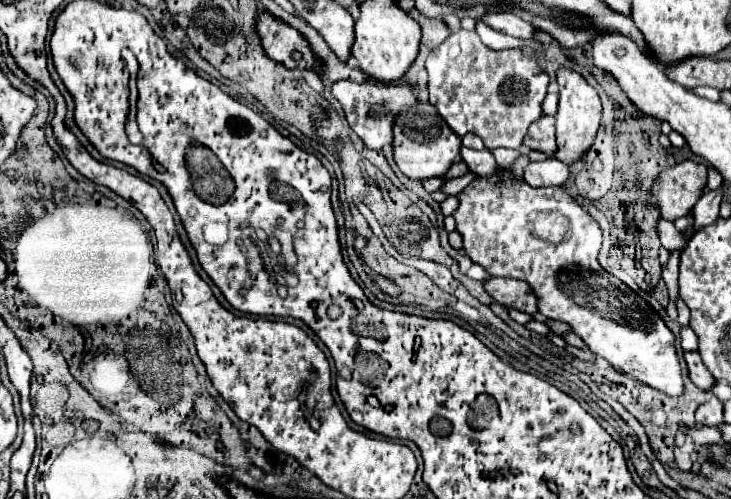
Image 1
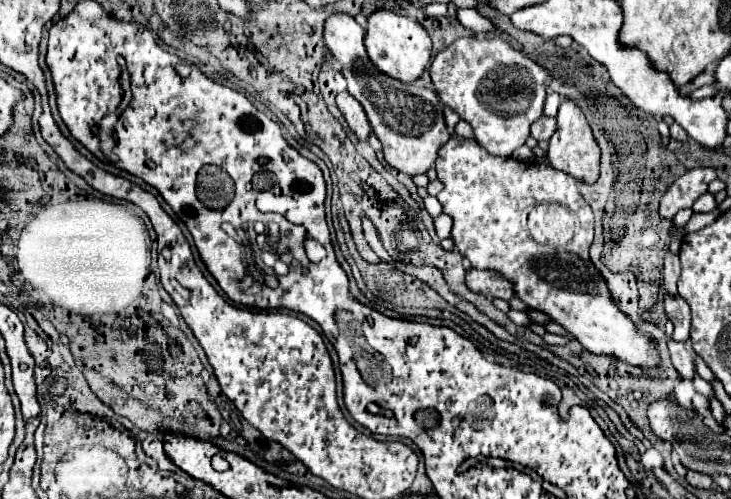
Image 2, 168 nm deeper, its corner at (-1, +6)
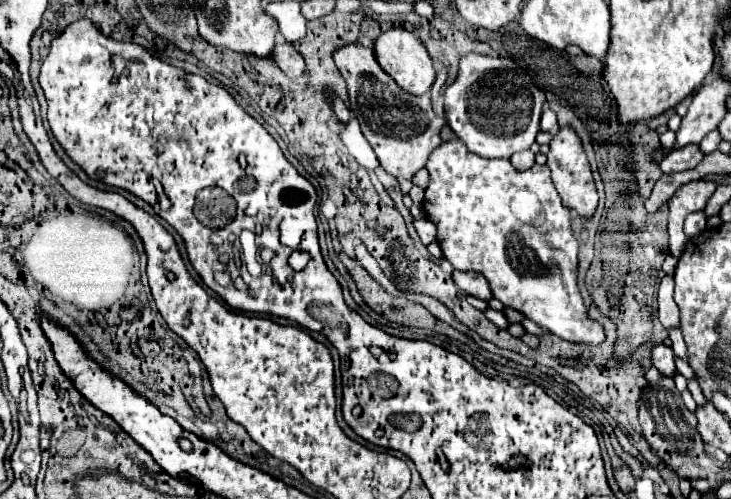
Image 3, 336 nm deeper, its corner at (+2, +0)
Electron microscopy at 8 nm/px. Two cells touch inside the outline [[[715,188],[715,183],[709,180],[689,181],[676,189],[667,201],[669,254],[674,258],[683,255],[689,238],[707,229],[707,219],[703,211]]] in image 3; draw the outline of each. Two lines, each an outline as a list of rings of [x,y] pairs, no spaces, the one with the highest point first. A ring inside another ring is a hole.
[[[700,179],[689,181],[676,189],[671,199],[667,201],[669,208],[669,254],[679,258],[685,251],[689,238],[683,232],[683,225],[688,214],[704,211],[706,204],[712,198],[715,183]]]
[[[695,211],[688,214],[683,225],[683,232],[688,237],[699,235],[707,229],[707,219],[702,211]]]

